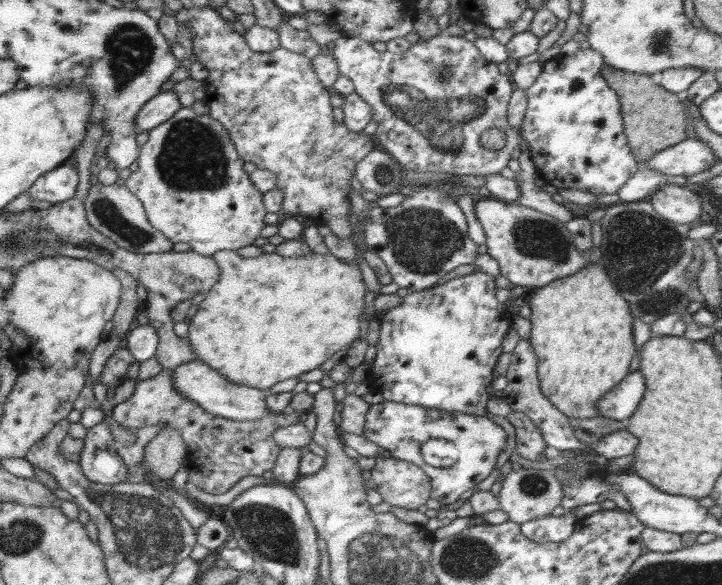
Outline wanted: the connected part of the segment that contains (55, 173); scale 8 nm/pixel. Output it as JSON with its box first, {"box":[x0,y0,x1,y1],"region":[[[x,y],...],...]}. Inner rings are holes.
{"box":[27,164,78,204],"region":[[[62,164],[40,176],[27,192],[32,200],[54,204],[74,198],[78,184],[77,169],[71,165]]]}

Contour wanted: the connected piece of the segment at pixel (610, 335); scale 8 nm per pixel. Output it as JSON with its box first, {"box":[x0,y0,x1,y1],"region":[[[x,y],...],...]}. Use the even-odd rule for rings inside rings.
{"box":[526,262,636,418],"region":[[[600,262],[588,263],[578,272],[553,281],[542,288],[526,292],[526,302],[531,308],[531,337],[528,341],[537,356],[540,390],[568,418],[594,418],[599,415],[597,400],[629,373],[630,362],[636,354],[632,335],[634,318],[628,302],[618,293]]]}

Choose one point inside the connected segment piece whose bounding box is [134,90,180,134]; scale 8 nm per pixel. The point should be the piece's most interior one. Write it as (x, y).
(159, 108)

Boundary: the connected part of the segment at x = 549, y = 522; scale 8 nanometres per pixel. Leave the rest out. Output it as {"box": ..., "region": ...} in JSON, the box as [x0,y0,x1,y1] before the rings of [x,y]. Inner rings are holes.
{"box":[520,512,578,542],"region":[[[571,512],[564,515],[545,516],[539,519],[524,522],[520,525],[520,532],[534,542],[562,542],[576,529],[578,518]]]}

